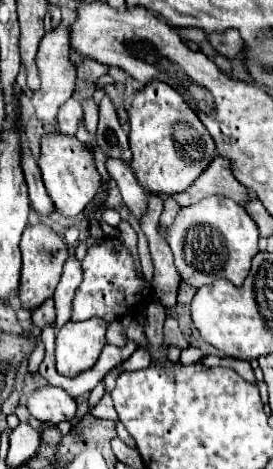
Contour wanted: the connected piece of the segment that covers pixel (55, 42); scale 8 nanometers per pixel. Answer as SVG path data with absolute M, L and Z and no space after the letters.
M59 24L55 30L47 32L45 38L39 44L39 52L37 52L37 70L39 70L39 78L41 78L41 88L33 92L31 102L35 106L35 114L37 120L45 122L45 124L53 124L57 122L57 112L59 108L71 98L73 90L75 90L75 66L69 60L69 26L67 24Z

